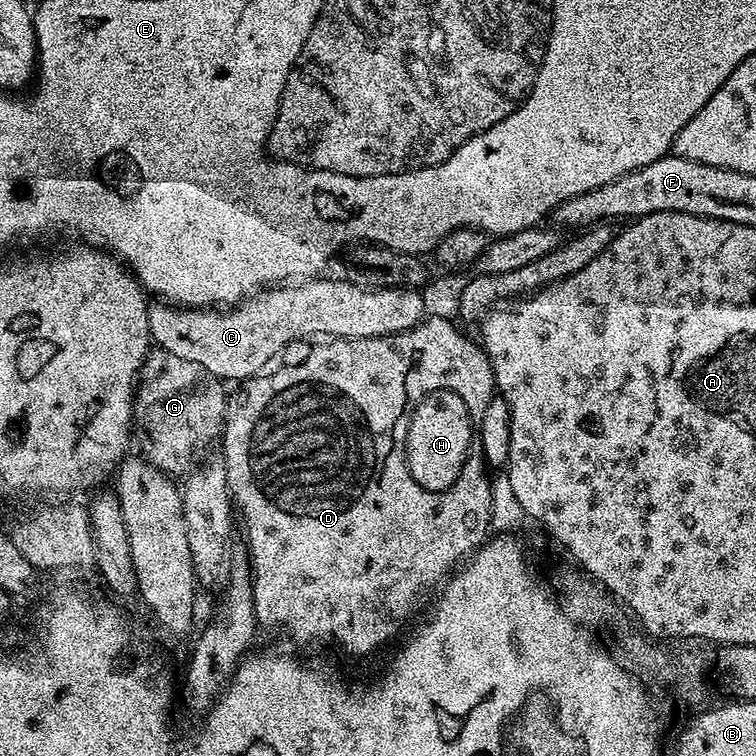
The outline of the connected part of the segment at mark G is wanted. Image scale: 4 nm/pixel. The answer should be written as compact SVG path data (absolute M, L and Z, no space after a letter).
M159 346L153 347L140 367L132 398L132 422L138 436L140 432L143 458L167 474L183 473L203 448L221 439L230 399L224 388L225 381L210 374L206 366L178 358Z

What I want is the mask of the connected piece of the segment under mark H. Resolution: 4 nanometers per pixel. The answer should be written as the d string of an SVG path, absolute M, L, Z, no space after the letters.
M439 388L427 392L412 411L410 426L406 430L404 457L414 482L426 490L446 490L462 474L468 453L474 448L474 417L456 392Z

